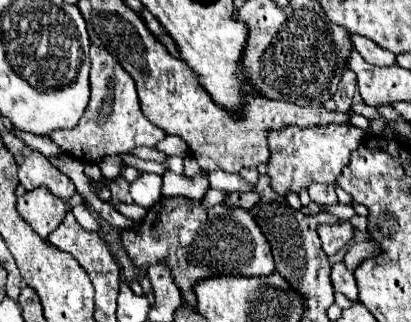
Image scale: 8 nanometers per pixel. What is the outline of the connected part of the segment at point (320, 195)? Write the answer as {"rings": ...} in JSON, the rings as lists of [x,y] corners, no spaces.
{"rings":[[[313,184],[313,188],[309,188],[309,196],[313,202],[319,204],[337,204],[337,194],[335,194],[335,186],[323,186],[323,184]]]}

